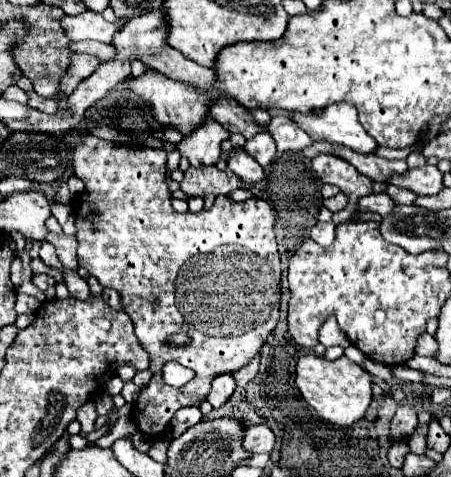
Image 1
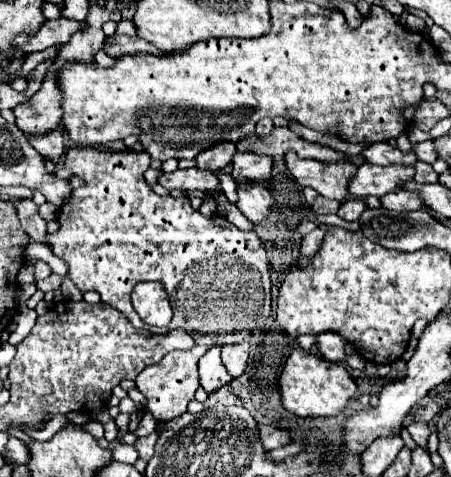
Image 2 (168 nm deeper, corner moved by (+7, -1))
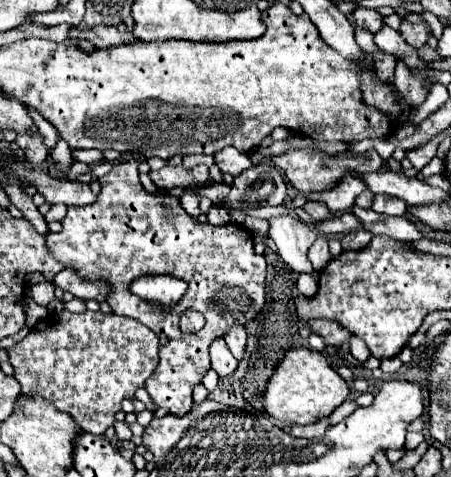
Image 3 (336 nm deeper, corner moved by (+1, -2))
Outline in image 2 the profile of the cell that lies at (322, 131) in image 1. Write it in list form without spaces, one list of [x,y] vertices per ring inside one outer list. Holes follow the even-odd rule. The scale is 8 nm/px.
[[[367,144],[363,146],[363,152],[359,154],[361,158],[365,158],[365,162],[369,164],[377,164],[377,166],[391,166],[391,164],[415,164],[417,156],[413,152],[399,152],[399,148],[393,148],[391,144]]]

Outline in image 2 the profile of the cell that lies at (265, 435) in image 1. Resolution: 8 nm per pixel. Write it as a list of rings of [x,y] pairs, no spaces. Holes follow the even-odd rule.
[[[259,424],[257,426],[257,432],[261,434],[261,444],[265,446],[265,450],[275,450],[275,448],[281,448],[285,444],[289,444],[289,436],[281,430],[275,430],[273,426],[263,426]]]

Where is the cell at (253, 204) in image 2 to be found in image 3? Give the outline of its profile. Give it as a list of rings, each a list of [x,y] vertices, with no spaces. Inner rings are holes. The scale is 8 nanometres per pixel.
[[[275,217],[269,221],[269,237],[275,241],[281,259],[297,273],[309,273],[315,279],[319,271],[313,269],[307,259],[307,249],[317,239],[317,231],[313,225],[299,221],[297,217]]]

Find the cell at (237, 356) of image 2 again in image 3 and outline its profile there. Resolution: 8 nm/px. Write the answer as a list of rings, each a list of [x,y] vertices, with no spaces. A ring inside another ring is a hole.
[[[235,325],[235,327],[231,327],[231,329],[225,333],[225,341],[227,341],[231,353],[233,353],[237,359],[241,359],[241,357],[243,357],[245,343],[247,343],[245,327],[243,327],[243,325]]]

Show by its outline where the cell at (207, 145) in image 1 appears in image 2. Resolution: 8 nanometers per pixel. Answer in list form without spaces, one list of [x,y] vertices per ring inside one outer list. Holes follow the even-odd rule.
[[[219,142],[217,146],[211,146],[207,150],[203,150],[195,160],[197,160],[197,168],[201,170],[209,170],[209,172],[217,172],[221,168],[225,168],[231,158],[235,154],[235,144],[233,142]]]

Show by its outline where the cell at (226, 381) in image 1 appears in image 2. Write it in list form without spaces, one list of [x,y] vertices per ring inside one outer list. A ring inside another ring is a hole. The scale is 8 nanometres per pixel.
[[[213,346],[213,348],[207,350],[205,358],[199,360],[201,388],[203,388],[207,394],[217,392],[221,386],[225,386],[225,384],[231,382],[231,376],[229,376],[229,372],[225,370],[219,354],[221,354],[221,348]]]

